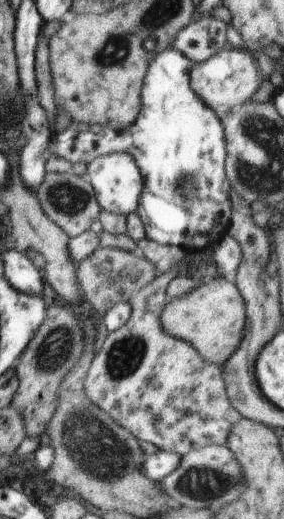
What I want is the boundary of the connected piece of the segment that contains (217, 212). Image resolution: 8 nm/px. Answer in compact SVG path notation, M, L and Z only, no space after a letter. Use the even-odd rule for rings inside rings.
M173 48L157 51L143 79L140 94L141 109L132 125L118 131L103 128L100 133L92 133L89 129L78 131L75 126L70 127L53 135L45 153L47 157L55 155L57 159L67 159L72 165L77 162L87 165L105 153L130 154L135 159L144 180L136 213L142 220L146 238L161 245L181 247L186 253L214 249L224 235L228 234L231 224L229 193L232 188L225 170L227 159L225 133L222 121L193 93L189 85L194 65L183 53Z

